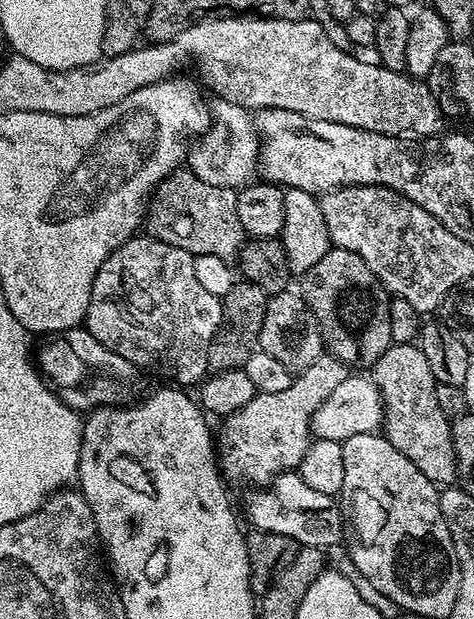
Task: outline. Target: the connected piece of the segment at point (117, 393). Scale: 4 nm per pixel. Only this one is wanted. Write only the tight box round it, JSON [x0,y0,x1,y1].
[35,326,135,413]

